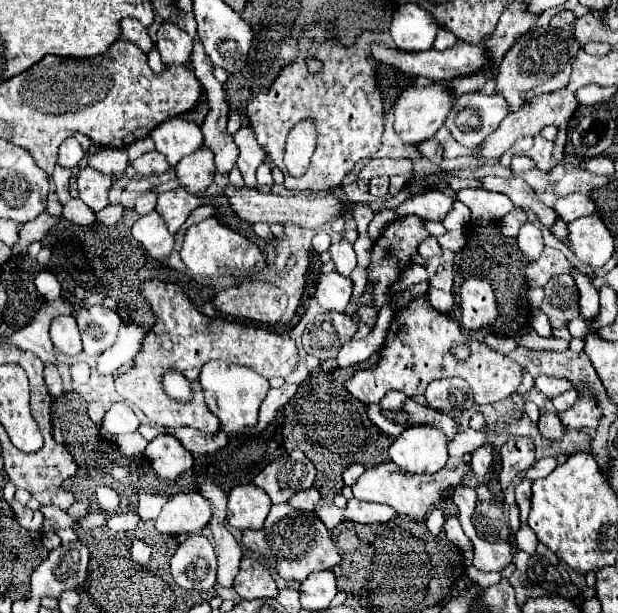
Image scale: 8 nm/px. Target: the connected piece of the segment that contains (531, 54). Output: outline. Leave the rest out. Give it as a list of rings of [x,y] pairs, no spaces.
[[[533,26],[527,34],[523,34],[511,48],[509,52],[503,56],[503,62],[499,64],[499,68],[495,70],[495,92],[501,94],[507,104],[509,104],[509,112],[517,112],[521,106],[529,104],[533,98],[565,88],[569,82],[569,74],[571,74],[571,64],[575,60],[575,52],[579,50],[577,42],[573,42],[573,34],[569,28],[539,28]]]

